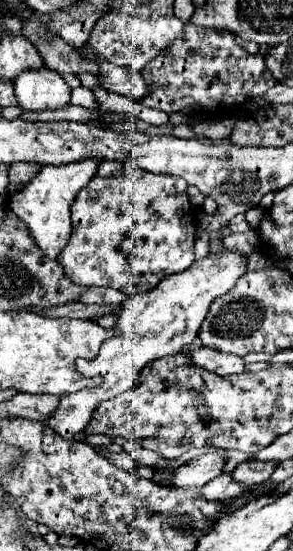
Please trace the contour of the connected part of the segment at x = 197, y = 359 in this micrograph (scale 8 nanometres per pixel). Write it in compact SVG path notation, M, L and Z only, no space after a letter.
M191 343L183 349L185 353L191 353L193 363L197 363L199 367L217 373L217 375L241 375L245 371L245 361L237 355L229 355L229 353L221 353L209 347L199 347L197 343Z

